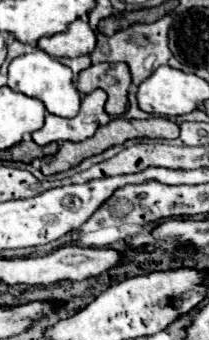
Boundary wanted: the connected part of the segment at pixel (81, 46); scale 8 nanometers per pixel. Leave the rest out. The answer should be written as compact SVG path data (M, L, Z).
M77 18L75 22L69 24L65 32L49 36L49 38L41 38L37 46L55 58L75 58L75 56L93 52L95 32L85 20Z

